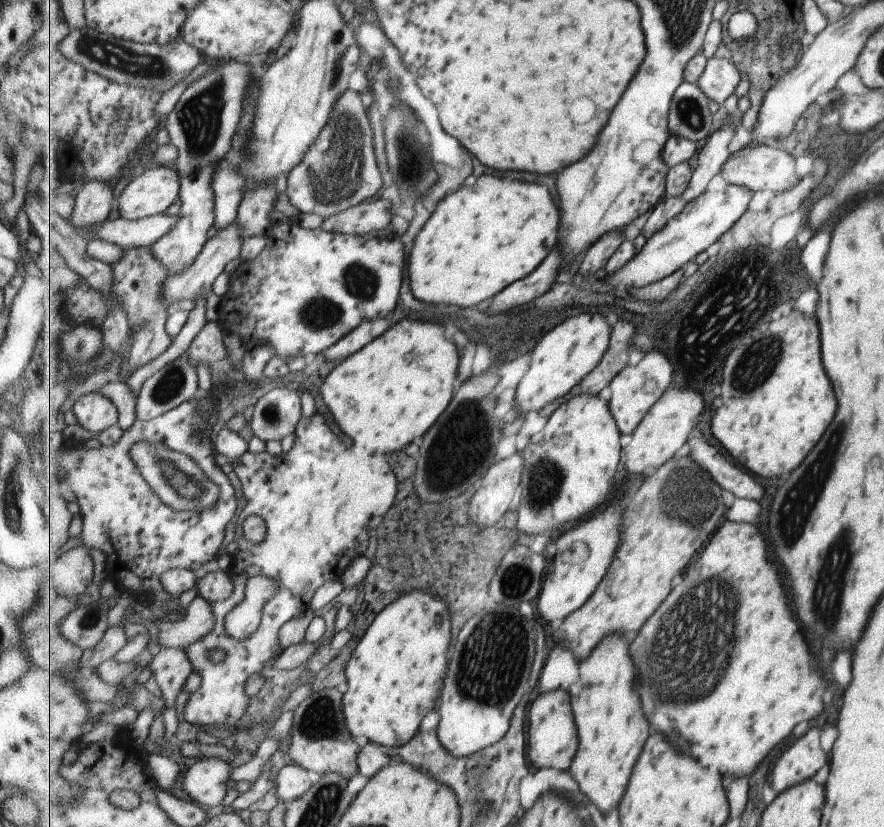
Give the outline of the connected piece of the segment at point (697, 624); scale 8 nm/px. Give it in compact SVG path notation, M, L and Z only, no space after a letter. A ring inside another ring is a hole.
M725 522L723 530L719 530L719 534L715 534L715 538L709 542L707 550L703 550L703 554L699 556L699 560L687 568L685 576L682 580L683 584L677 586L671 596L667 598L667 602L663 602L663 606L645 622L643 630L633 637L635 642L631 642L632 657L635 658L637 664L637 674L639 674L639 692L647 710L647 718L649 722L661 730L663 734L667 734L671 738L671 742L675 742L675 746L681 752L693 754L695 758L703 758L707 760L707 764L715 770L721 772L723 776L749 776L757 770L757 766L781 744L785 742L791 734L793 728L803 722L805 718L811 720L815 718L821 710L823 710L823 702L821 702L821 694L825 690L825 680L821 676L821 672L815 672L811 668L811 656L807 652L807 640L799 628L799 622L795 620L793 610L789 608L789 598L787 598L787 590L783 592L783 580L779 570L771 564L769 560L769 550L767 550L767 540L761 534L761 530L755 524L737 524L737 522ZM715 626L721 626L719 630L719 640L715 640ZM725 626L733 626L733 632L727 632Z

